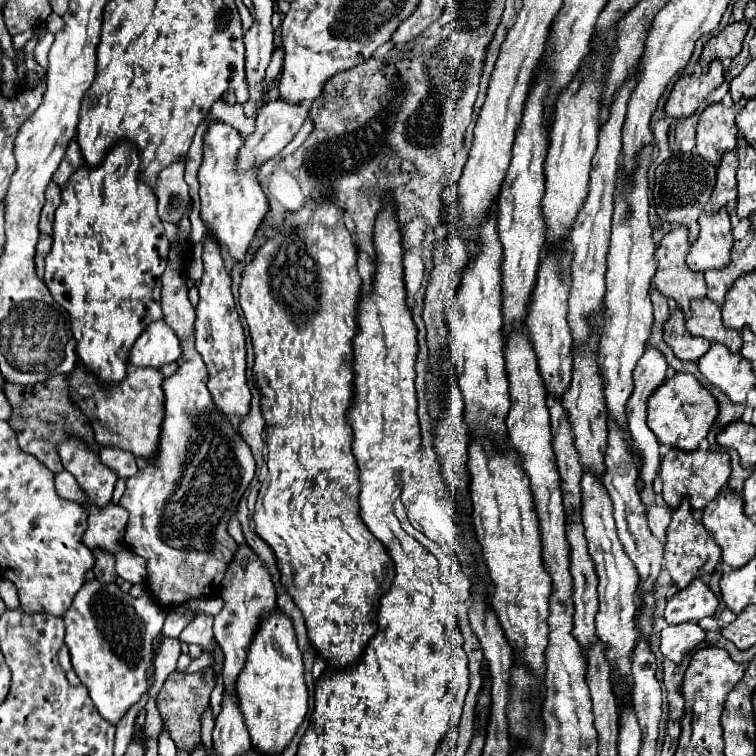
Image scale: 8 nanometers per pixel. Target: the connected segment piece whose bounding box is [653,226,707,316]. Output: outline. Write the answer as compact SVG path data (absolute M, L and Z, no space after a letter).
M679 226L673 228L669 234L663 236L663 240L659 242L657 250L655 250L655 260L657 260L657 272L653 276L653 284L655 288L665 296L665 298L673 298L679 308L683 310L683 314L689 314L689 302L693 298L705 298L705 280L703 280L703 272L693 272L689 270L689 266L685 264L685 256L689 254L689 240L687 240L687 228Z

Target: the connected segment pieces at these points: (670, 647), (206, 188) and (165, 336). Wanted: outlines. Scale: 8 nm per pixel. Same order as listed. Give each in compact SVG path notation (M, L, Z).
M685 622L679 626L667 626L661 630L661 652L675 664L679 664L685 654L695 650L705 640L705 632L695 622Z
M211 120L207 132L203 134L203 162L199 168L201 218L207 230L217 238L217 242L229 250L233 260L245 258L245 252L255 236L255 230L259 228L261 220L269 210L267 198L257 182L255 172L247 172L247 174L235 172L235 158L241 144L243 138L233 126Z
M163 320L151 322L151 326L143 330L143 334L135 340L135 344L129 350L129 358L135 366L151 368L175 362L179 354L181 354L179 340Z

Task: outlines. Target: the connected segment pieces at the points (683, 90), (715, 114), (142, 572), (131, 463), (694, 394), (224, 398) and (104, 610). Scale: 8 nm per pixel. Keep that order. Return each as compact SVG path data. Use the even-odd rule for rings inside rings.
M713 60L707 74L697 76L681 76L665 104L665 112L675 118L687 118L691 116L701 102L723 84L723 66L721 60Z
M709 104L697 124L697 152L713 166L721 164L725 152L737 148L735 112L727 106Z
M123 548L117 552L117 574L131 582L131 584L141 584L147 580L147 562L131 552L129 548Z
M117 446L115 448L101 448L99 456L101 456L101 462L105 466L109 466L111 470L115 470L117 476L121 476L121 478L129 478L137 472L135 456L127 454L125 450L119 450Z
M675 372L647 400L647 426L655 432L657 440L669 448L679 448L685 452L697 450L715 418L717 400L693 374Z
M205 234L203 242L203 264L205 272L199 284L199 306L197 306L197 320L195 320L195 344L201 352L207 370L209 370L209 392L217 408L227 418L243 418L249 412L251 392L245 380L245 334L239 322L239 314L235 310L235 300L231 294L231 276L225 270L219 244L211 234Z
M95 578L81 586L73 604L61 616L65 622L65 646L69 648L73 670L89 688L89 696L107 722L117 724L145 694L151 642L161 632L165 616L167 610L163 610L149 592L135 598L121 592L117 584L103 584Z

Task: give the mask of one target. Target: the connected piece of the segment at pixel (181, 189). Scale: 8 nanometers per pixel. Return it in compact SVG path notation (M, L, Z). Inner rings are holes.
M173 162L171 166L159 172L155 194L159 200L159 218L163 222L179 224L179 218L183 218L183 214L189 208L191 196L189 196L189 186L183 180L183 172L185 172L183 162Z

